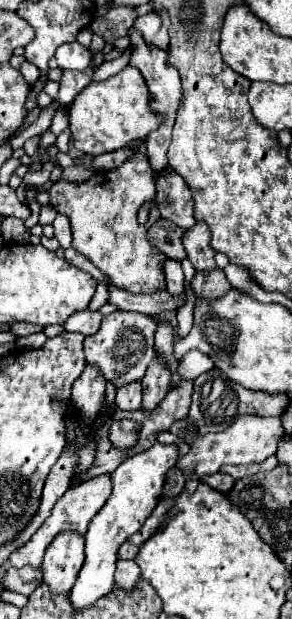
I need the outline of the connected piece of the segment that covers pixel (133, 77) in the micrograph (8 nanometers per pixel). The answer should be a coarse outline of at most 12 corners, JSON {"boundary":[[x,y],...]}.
{"boundary":[[127,65],[73,101],[87,155],[147,139],[161,125],[143,75]]}

